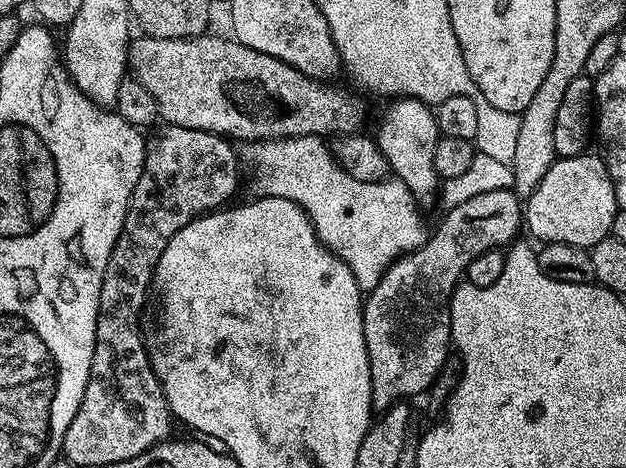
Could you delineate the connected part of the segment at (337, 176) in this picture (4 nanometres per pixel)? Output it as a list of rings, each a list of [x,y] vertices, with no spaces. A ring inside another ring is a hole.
[[[303,134],[300,138],[270,138],[264,142],[250,143],[255,157],[255,191],[259,196],[281,196],[293,200],[309,216],[315,235],[342,260],[347,262],[357,280],[359,289],[368,292],[382,278],[391,265],[403,254],[412,253],[425,241],[421,207],[404,182],[388,176],[382,182],[353,180],[342,170],[333,157],[333,150],[322,137]]]

